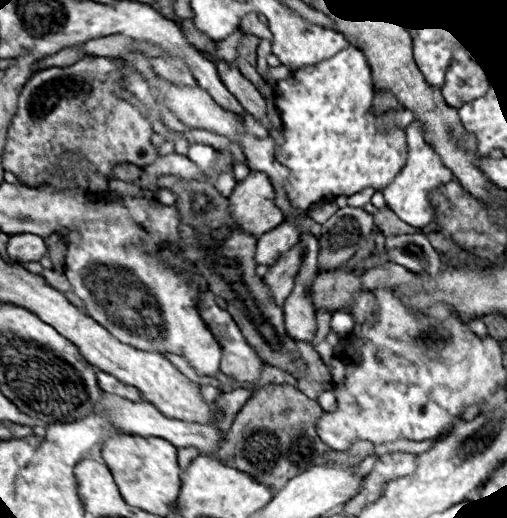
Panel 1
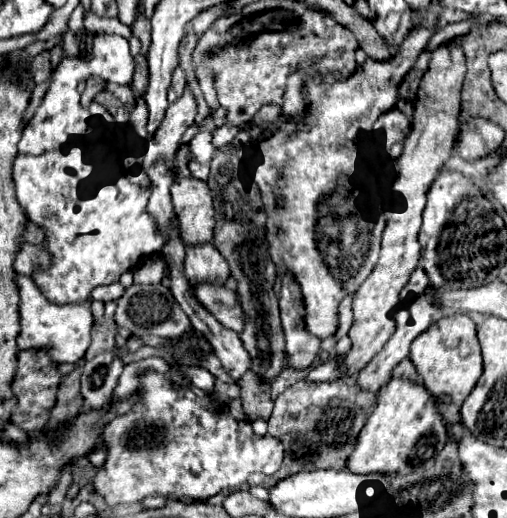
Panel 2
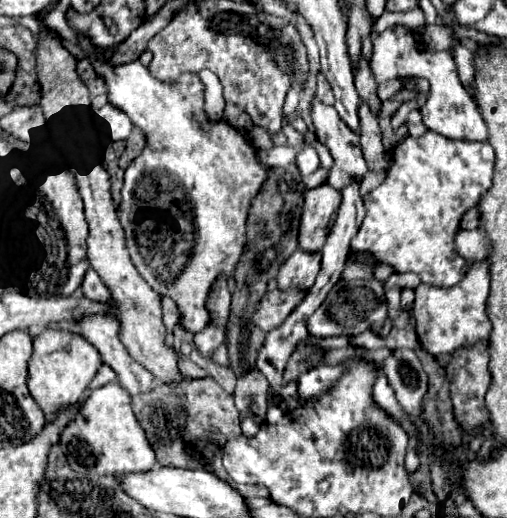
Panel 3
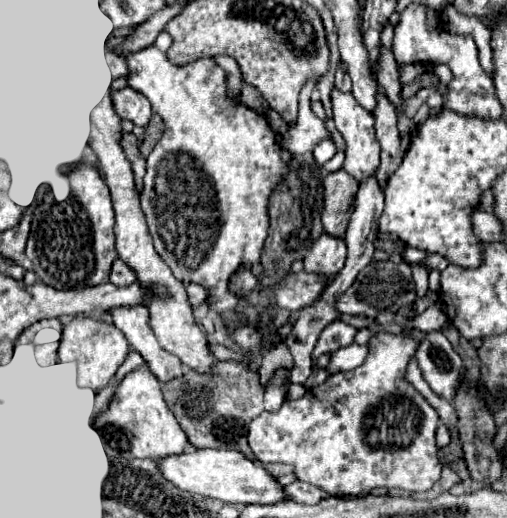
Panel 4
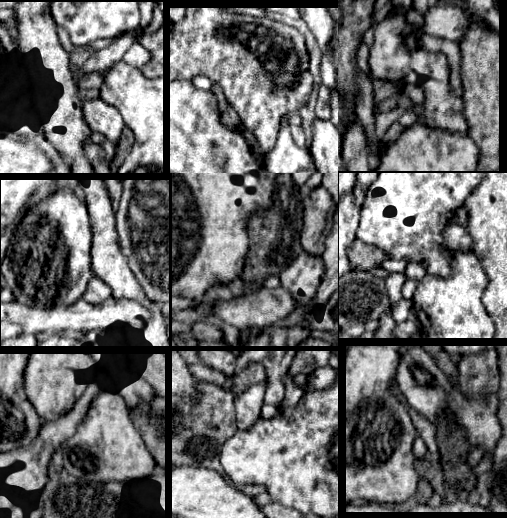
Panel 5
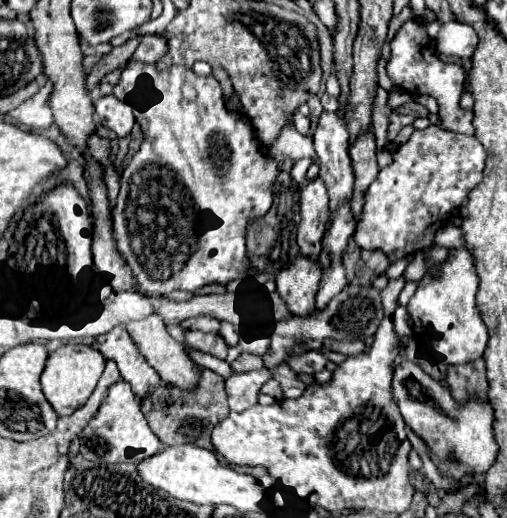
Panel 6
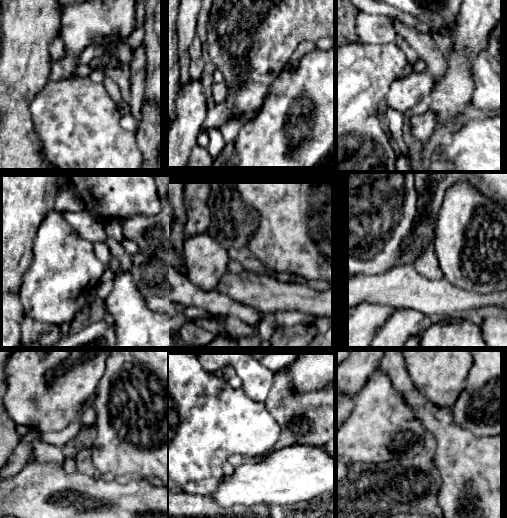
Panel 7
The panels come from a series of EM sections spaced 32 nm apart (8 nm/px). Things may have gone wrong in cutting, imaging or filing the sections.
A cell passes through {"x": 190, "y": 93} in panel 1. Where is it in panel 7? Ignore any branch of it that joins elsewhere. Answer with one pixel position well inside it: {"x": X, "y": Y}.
{"x": 189, "y": 109}

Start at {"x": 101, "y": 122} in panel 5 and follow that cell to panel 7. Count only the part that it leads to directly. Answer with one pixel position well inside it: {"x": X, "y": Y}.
{"x": 403, "y": 94}

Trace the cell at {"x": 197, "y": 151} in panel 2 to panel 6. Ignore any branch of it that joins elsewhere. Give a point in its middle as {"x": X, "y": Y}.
{"x": 300, "y": 167}

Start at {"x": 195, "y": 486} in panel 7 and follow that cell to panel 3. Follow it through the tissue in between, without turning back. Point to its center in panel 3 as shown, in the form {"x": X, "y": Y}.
{"x": 279, "y": 517}

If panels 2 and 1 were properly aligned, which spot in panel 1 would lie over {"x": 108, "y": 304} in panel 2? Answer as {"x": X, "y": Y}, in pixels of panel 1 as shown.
{"x": 367, "y": 204}

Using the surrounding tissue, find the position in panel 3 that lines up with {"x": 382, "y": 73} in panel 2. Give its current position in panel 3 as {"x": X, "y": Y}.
{"x": 123, "y": 75}

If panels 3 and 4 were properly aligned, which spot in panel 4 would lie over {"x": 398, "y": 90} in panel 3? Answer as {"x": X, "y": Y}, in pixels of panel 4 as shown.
{"x": 417, "y": 73}

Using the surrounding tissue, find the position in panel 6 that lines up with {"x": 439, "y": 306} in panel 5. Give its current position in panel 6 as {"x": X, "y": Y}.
{"x": 433, "y": 314}

